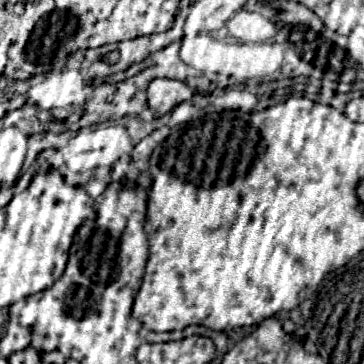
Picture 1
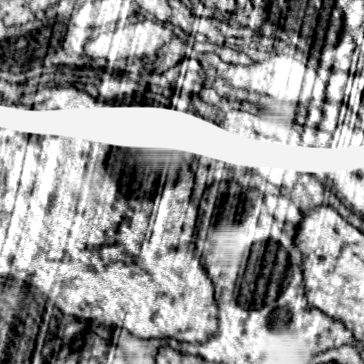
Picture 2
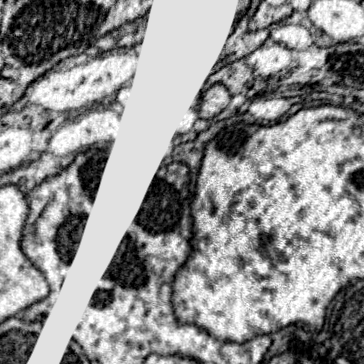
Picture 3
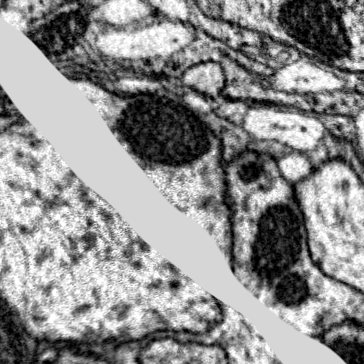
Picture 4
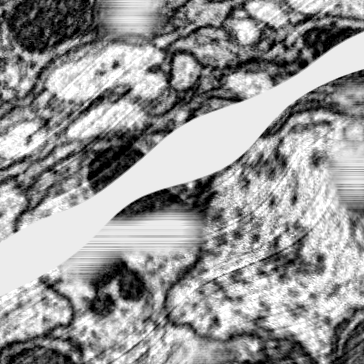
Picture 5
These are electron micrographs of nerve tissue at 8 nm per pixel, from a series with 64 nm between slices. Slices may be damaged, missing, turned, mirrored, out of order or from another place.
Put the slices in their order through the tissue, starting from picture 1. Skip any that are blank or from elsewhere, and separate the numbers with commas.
1, 4, 2, 3, 5

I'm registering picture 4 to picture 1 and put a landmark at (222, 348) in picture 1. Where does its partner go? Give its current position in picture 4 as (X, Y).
(132, 358)

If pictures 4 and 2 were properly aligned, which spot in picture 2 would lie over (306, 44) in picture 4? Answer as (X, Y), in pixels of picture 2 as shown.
(300, 33)

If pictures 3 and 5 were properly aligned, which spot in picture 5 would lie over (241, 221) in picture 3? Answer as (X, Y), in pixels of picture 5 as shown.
(247, 240)

